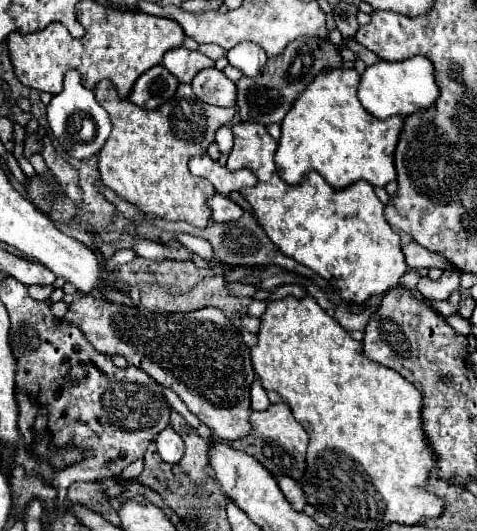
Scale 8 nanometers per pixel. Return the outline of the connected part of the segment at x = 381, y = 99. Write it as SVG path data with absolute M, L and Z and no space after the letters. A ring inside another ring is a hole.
M411 57L405 61L377 61L375 65L367 67L361 75L357 97L361 105L375 117L387 119L391 115L407 117L419 109L433 107L437 99L437 85L431 71L431 61L423 57Z

